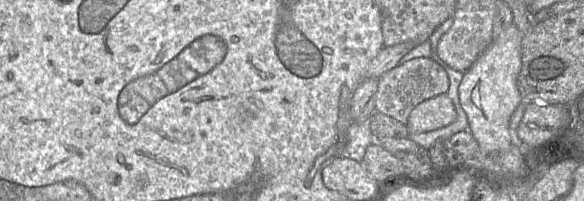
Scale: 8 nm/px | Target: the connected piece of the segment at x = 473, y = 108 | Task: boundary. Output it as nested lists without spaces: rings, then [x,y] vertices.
[[[512,24],[464,73],[458,93],[461,107],[469,123],[468,130],[477,141],[481,152],[498,153],[512,144],[509,130],[511,115],[522,102],[517,87],[517,77],[521,70],[521,41],[524,34]]]

